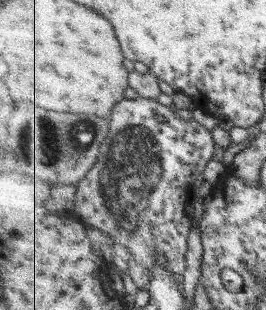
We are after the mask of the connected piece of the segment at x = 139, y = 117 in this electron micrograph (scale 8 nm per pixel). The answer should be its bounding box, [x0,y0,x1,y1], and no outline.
[63,97,219,280]

